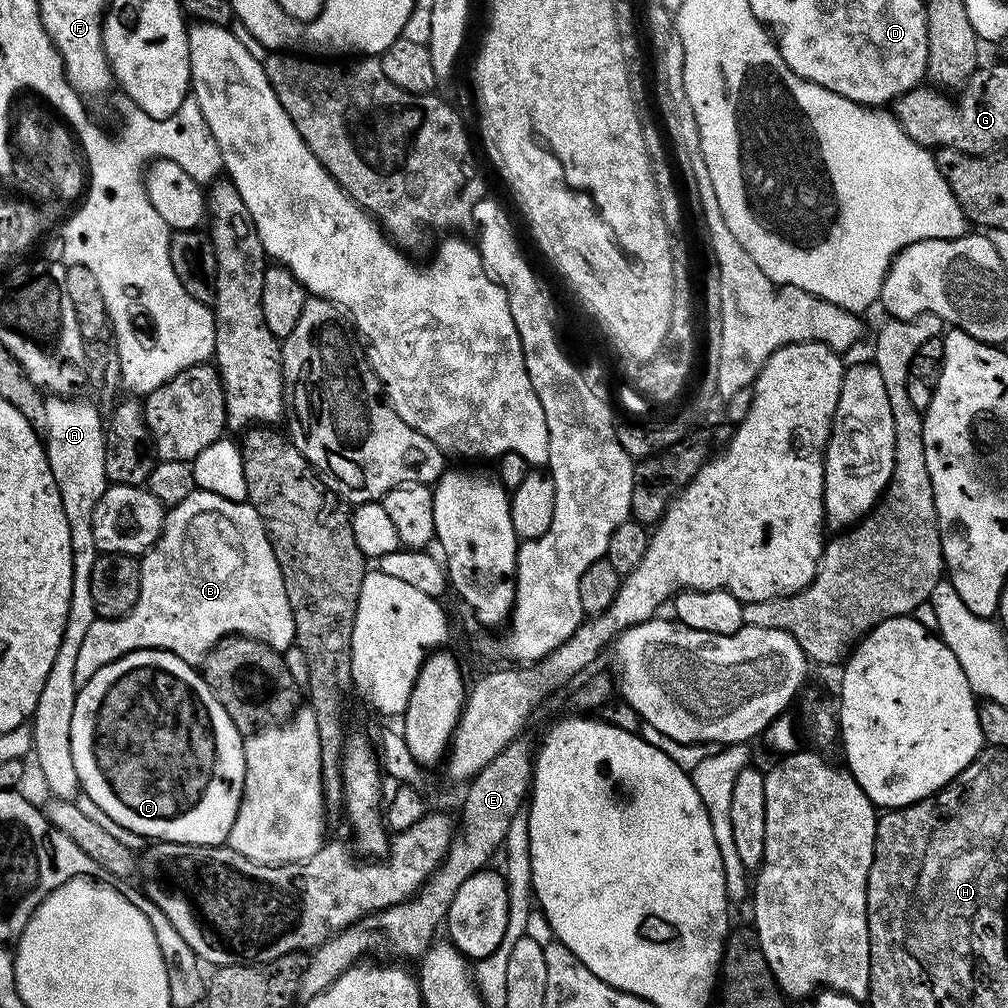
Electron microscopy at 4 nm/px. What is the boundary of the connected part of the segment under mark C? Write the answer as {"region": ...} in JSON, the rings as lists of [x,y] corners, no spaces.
{"region":[[[140,648],[136,652],[127,652],[122,658],[110,662],[110,666],[102,666],[102,670],[98,670],[90,682],[79,685],[74,702],[74,718],[70,718],[70,750],[74,754],[74,770],[78,770],[83,795],[90,797],[97,806],[102,806],[102,810],[106,810],[106,814],[114,818],[118,826],[152,842],[220,846],[227,841],[244,789],[244,742],[245,737],[236,729],[234,722],[230,722],[230,714],[226,714],[222,702],[214,698],[203,675],[182,658],[161,652],[158,648]]]}

